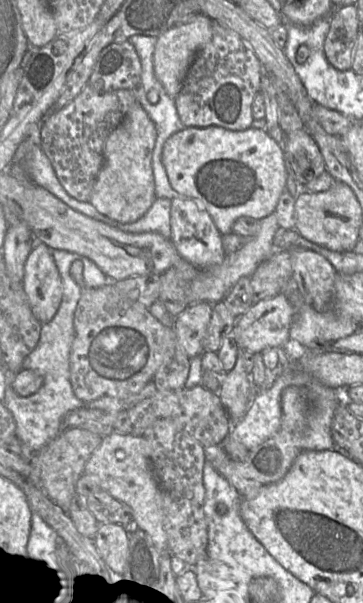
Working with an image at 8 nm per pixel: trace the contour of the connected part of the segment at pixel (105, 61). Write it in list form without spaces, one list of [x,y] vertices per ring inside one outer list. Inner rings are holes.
[[[128,41],[114,42],[99,53],[88,84],[98,92],[136,89],[141,76],[140,58]]]

